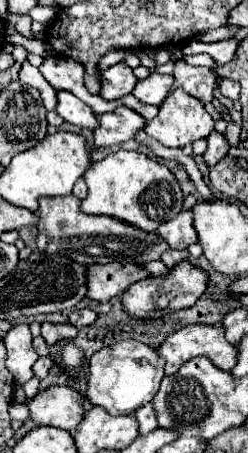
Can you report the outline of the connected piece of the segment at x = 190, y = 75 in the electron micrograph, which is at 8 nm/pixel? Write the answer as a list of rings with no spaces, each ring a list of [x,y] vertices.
[[[184,59],[174,63],[174,87],[184,89],[188,95],[200,99],[202,103],[212,101],[212,87],[216,81],[216,75],[208,67],[194,67],[188,65]]]

